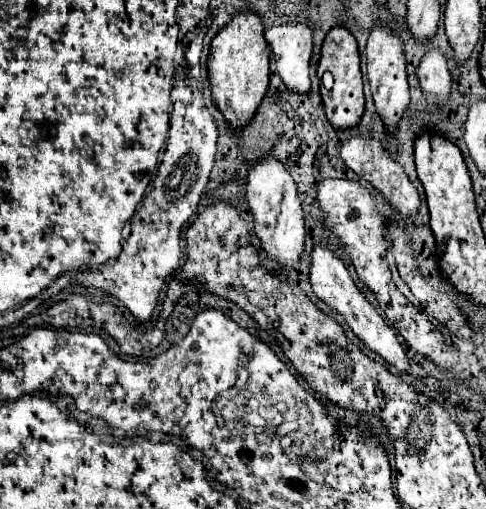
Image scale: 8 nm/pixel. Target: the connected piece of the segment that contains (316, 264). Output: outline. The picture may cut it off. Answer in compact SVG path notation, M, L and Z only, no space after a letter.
M315 243L313 251L311 251L311 285L313 285L313 291L319 299L323 299L331 309L339 311L347 323L351 325L353 333L375 353L379 353L385 361L389 361L391 365L397 367L397 371L407 371L409 369L409 359L393 331L391 325L387 325L387 321L379 315L379 311L367 301L365 293L355 285L355 281L351 279L349 271L347 271L347 265L345 261L333 253L327 245L323 243Z

